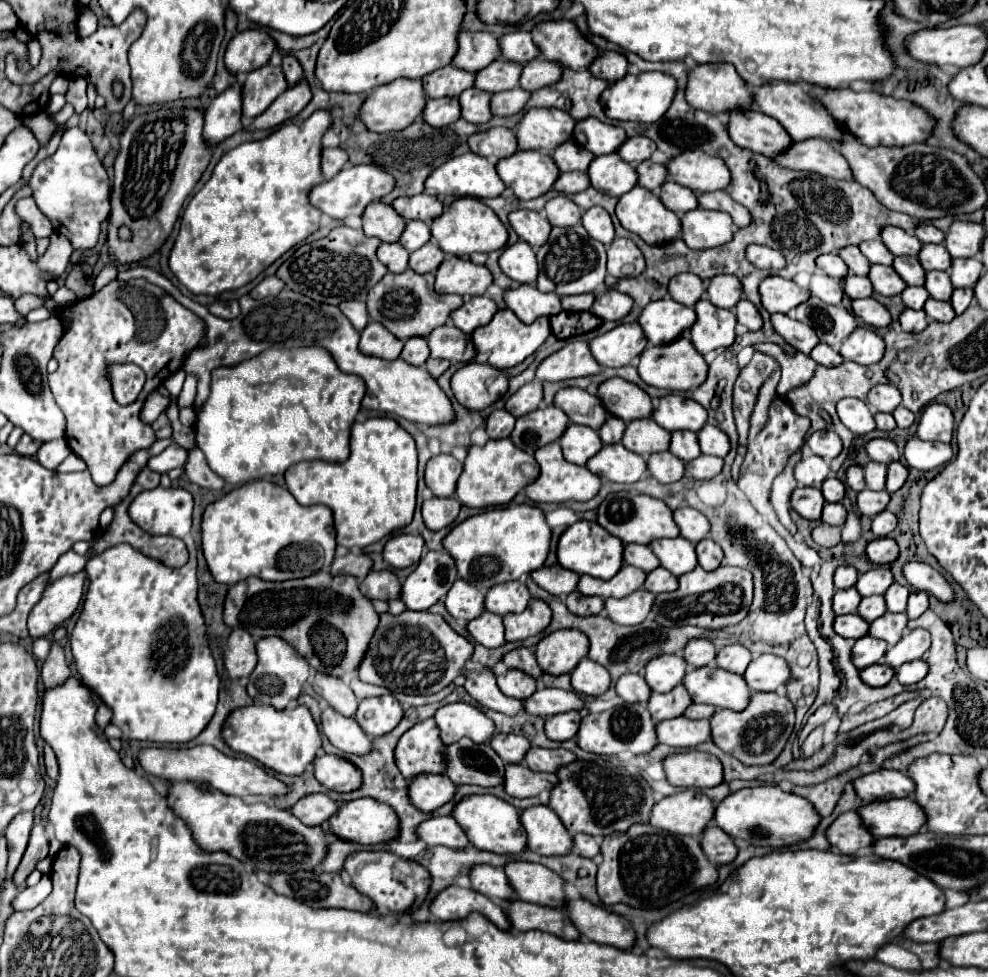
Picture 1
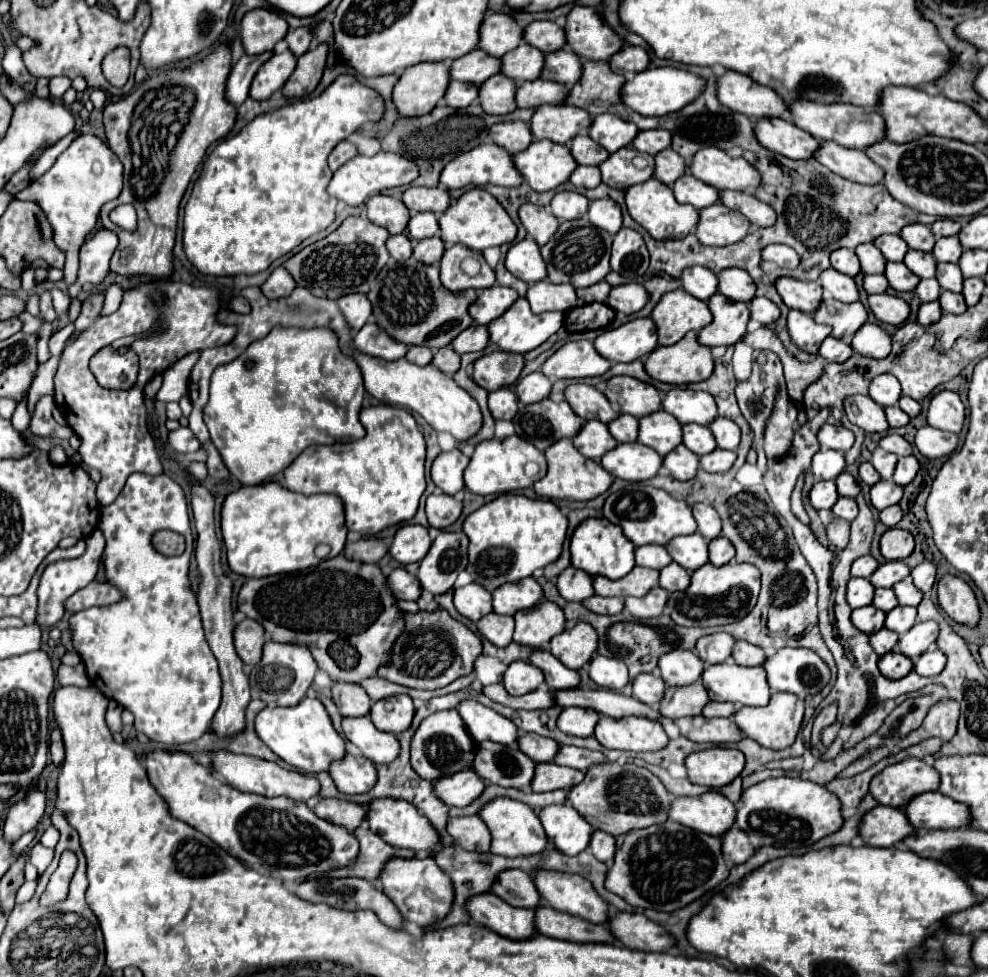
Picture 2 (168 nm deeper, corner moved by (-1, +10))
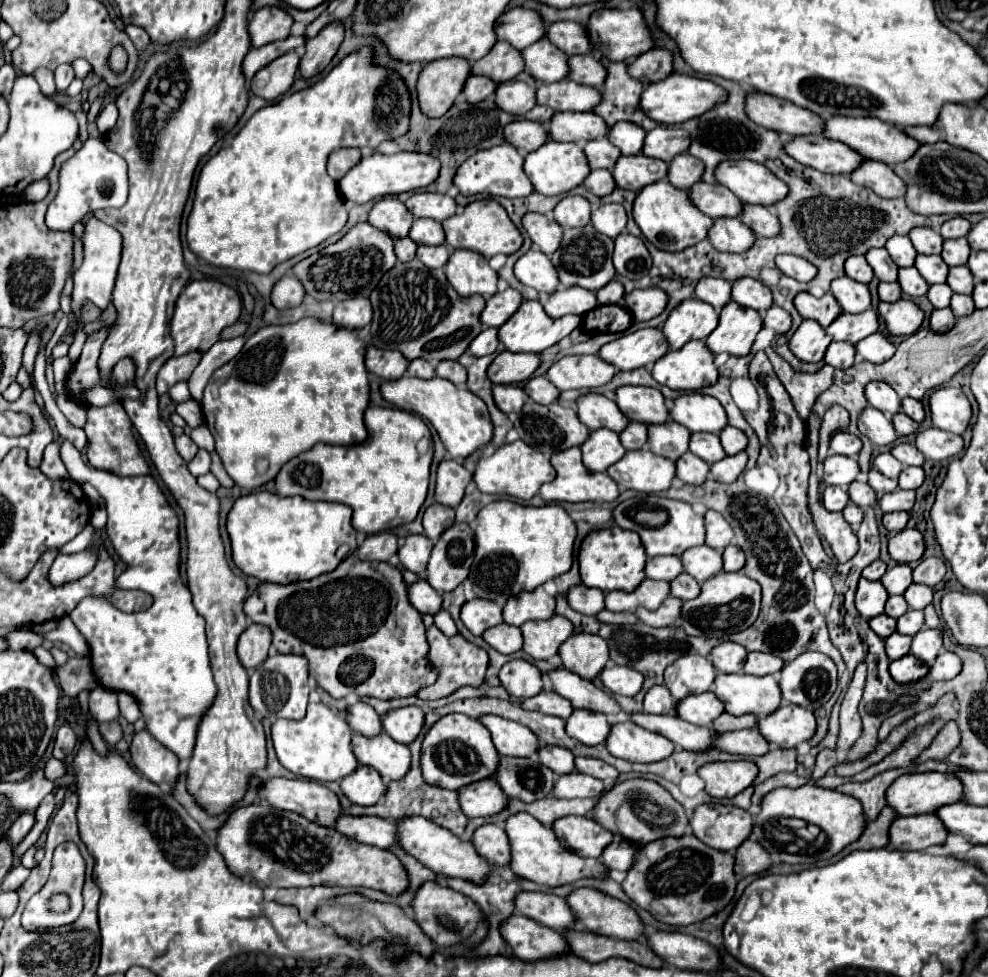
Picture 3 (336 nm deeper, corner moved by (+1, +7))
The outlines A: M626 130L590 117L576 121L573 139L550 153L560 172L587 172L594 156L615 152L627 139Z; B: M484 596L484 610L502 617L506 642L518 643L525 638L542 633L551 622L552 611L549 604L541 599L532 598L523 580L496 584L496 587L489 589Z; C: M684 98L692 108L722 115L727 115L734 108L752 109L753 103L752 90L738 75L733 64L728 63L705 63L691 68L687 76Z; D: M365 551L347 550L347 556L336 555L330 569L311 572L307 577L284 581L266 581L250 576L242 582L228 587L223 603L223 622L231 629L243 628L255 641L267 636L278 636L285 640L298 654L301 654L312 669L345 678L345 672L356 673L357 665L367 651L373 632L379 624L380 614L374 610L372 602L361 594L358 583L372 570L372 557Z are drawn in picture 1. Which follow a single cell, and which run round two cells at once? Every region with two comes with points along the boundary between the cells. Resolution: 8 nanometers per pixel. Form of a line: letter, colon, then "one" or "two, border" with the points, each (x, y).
A: two, border (571, 139), (583, 147), (594, 155)
B: two, border (532, 598), (522, 611), (509, 611), (502, 617)
C: one
D: two, border (329, 570), (332, 574), (351, 575), (358, 582)

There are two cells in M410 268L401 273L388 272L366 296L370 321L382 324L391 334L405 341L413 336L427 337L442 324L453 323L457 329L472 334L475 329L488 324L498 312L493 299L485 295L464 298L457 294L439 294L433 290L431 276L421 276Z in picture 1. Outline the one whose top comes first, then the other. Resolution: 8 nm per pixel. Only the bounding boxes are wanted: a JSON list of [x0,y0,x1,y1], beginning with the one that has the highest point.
[[366,268,465,341],[449,295,498,334]]

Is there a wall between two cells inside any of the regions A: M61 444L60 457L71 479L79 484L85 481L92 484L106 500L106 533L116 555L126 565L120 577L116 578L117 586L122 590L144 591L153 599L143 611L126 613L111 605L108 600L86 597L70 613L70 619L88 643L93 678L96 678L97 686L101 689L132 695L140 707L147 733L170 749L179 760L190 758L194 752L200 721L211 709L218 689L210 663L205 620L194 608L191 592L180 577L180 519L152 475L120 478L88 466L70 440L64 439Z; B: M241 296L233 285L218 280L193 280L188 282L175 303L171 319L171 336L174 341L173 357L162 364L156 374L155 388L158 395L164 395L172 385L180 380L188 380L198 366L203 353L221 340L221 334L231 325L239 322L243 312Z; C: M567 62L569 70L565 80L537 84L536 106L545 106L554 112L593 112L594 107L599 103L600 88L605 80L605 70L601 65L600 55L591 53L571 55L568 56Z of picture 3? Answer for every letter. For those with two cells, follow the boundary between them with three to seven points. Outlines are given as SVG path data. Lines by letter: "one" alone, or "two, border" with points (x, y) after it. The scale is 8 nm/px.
A: one
B: two, border (201, 354), (194, 350), (173, 356)
C: two, border (565, 80), (590, 84), (599, 89)

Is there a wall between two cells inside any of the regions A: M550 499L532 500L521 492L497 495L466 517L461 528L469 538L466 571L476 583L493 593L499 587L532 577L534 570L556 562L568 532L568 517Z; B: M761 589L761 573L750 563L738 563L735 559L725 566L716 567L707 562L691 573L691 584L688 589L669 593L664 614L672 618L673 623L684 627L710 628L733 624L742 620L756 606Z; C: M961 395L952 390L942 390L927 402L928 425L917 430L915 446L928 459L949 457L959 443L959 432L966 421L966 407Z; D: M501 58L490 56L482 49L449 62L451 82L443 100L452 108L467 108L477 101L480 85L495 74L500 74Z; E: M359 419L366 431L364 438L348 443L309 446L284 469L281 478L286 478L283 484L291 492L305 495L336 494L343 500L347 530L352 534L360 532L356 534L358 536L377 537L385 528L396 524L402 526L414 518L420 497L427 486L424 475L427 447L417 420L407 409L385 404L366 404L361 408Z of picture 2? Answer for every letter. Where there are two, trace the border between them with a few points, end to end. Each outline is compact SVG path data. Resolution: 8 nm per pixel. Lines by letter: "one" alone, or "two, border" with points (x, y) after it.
A: one
B: one
C: two, border (928, 425), (953, 431), (957, 435)
D: two, border (451, 80), (469, 81), (479, 85)
E: one

